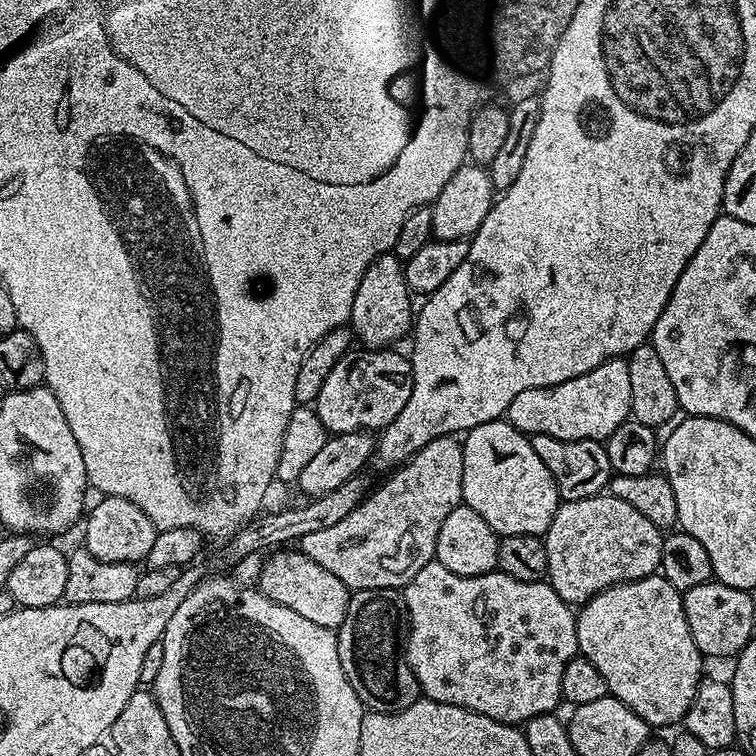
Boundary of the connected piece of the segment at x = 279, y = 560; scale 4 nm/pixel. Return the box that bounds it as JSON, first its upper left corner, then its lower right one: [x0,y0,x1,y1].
[258,550,350,630]

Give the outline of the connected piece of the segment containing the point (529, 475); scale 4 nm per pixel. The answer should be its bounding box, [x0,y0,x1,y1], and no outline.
[462,418,562,537]

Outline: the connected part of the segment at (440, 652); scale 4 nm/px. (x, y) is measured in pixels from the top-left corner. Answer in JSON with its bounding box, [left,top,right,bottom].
[402,559,578,726]

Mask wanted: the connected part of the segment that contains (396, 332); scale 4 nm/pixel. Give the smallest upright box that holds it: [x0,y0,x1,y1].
[350,254,414,349]

